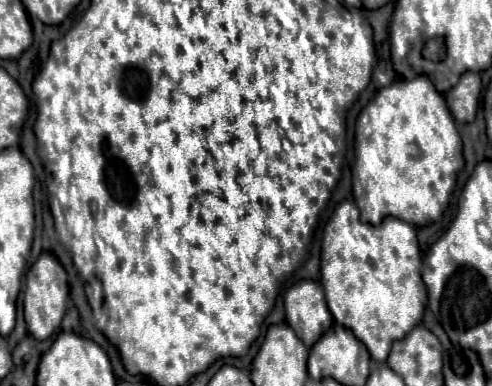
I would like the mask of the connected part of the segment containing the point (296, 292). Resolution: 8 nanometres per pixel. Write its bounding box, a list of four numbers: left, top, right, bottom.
[284,280,334,348]

